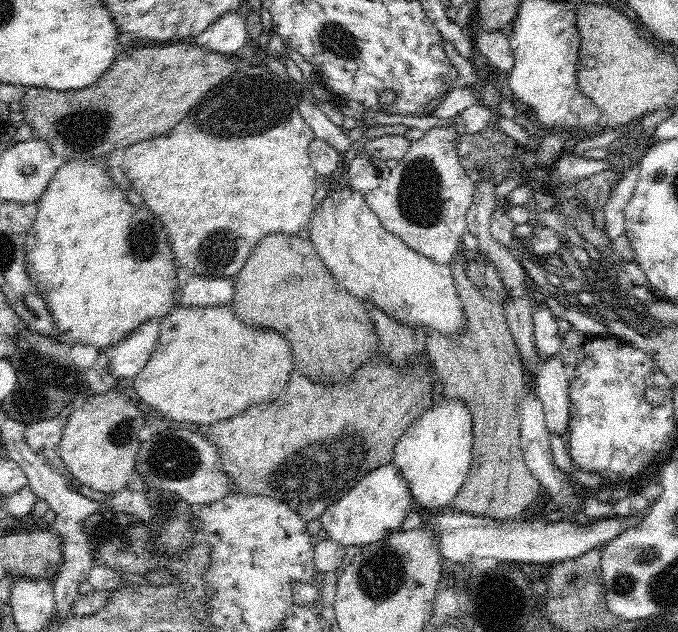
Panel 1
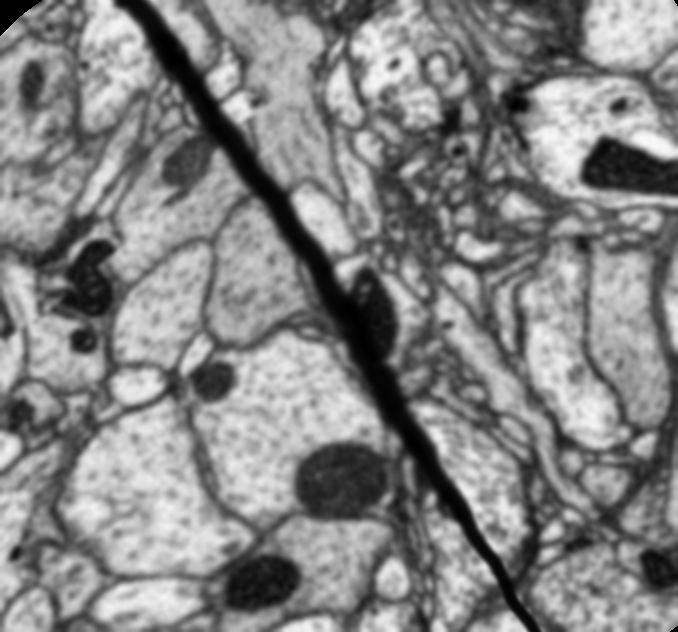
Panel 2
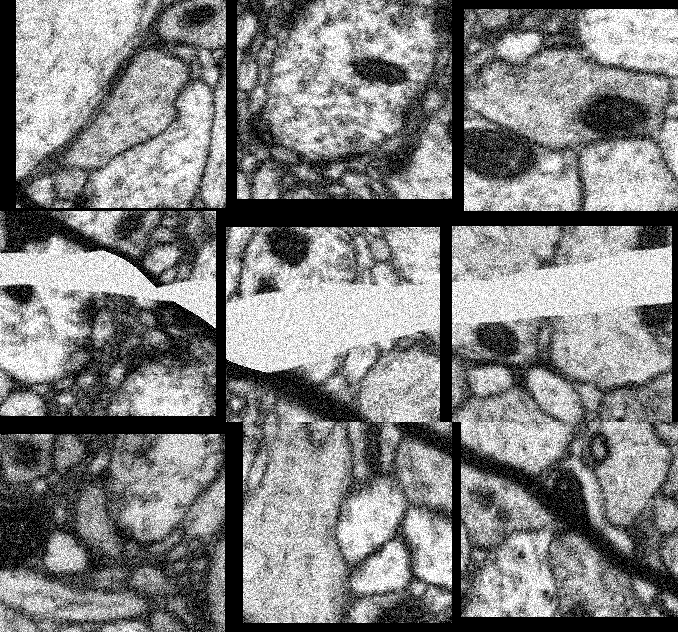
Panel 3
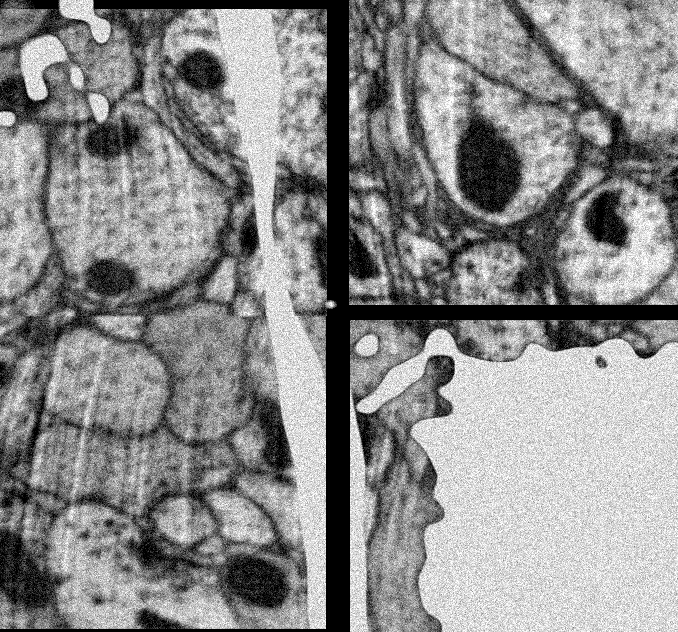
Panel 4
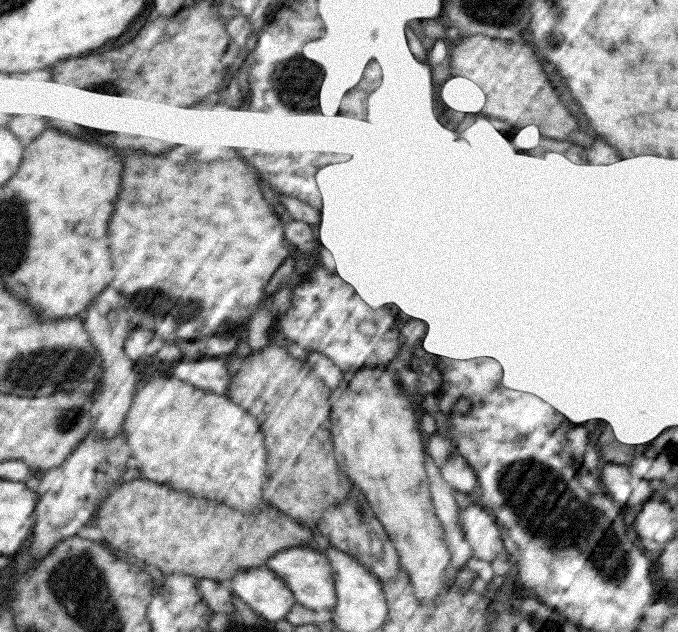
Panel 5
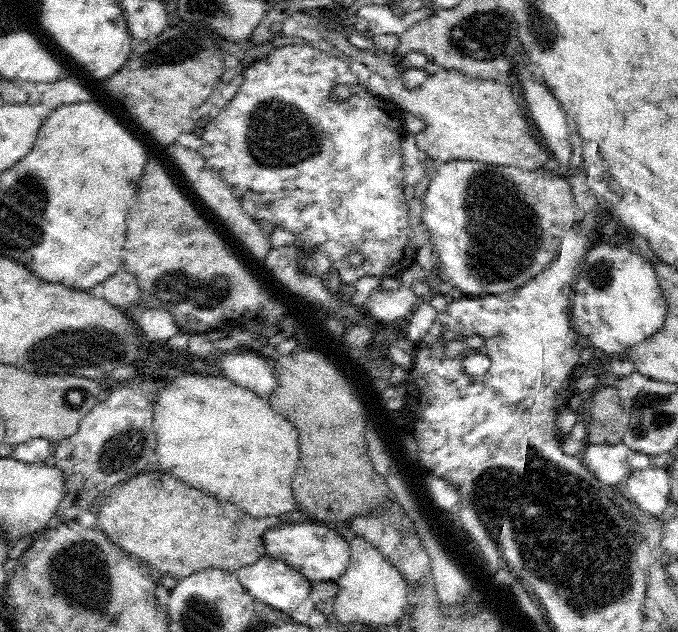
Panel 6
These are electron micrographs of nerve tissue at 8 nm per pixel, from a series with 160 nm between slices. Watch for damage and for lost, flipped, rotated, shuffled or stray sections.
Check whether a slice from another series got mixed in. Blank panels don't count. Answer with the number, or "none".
none

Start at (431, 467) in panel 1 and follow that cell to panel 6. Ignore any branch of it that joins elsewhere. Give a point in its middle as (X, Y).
(370, 593)

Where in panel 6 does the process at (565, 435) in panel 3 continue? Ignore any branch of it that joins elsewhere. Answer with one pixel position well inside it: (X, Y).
(219, 438)

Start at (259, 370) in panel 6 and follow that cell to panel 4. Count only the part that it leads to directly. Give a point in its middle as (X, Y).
(128, 324)

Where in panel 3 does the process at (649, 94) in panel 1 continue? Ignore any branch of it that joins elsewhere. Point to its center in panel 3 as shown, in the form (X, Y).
(142, 109)

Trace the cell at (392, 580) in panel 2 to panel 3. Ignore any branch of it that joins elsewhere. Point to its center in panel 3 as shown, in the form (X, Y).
(515, 46)

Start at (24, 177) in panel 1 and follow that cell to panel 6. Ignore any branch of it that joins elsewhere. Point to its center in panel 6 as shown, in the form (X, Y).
(8, 133)

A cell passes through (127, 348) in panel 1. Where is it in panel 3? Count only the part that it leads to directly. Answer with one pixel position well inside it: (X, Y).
(553, 395)

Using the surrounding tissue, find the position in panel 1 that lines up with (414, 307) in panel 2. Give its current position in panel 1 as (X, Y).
(455, 197)

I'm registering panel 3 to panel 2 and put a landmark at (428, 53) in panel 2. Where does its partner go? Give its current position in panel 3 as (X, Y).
(133, 462)

